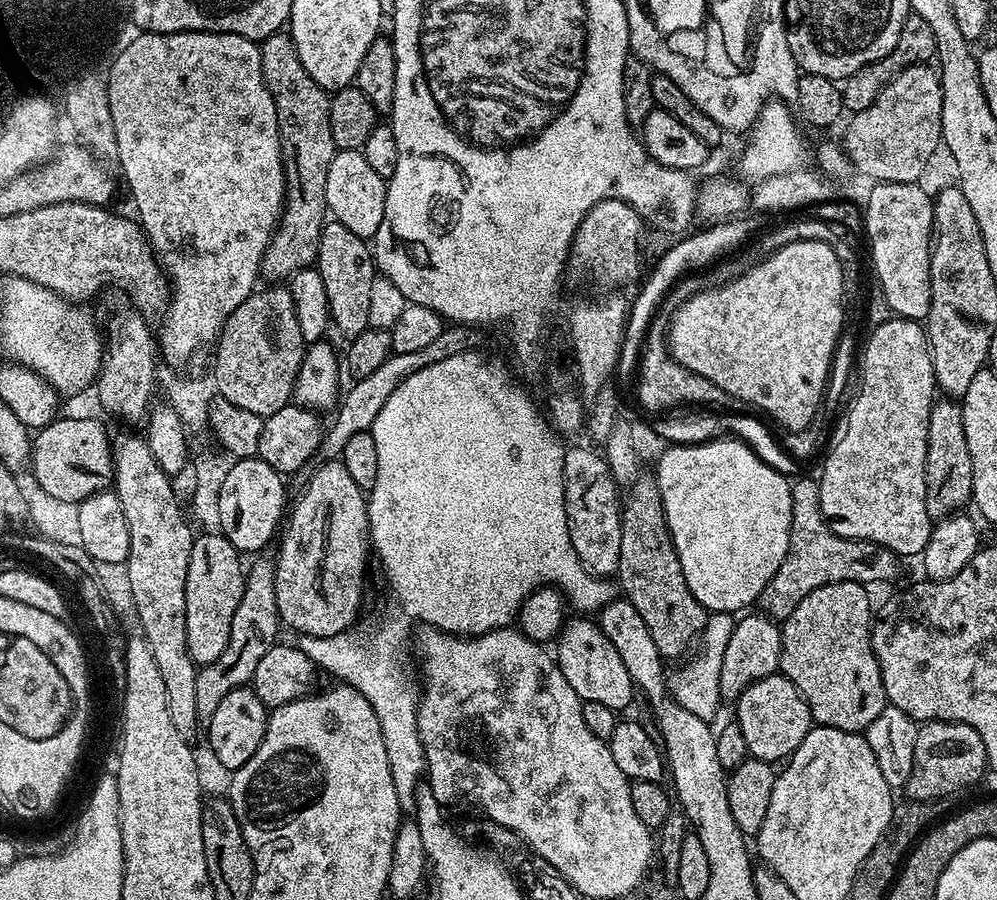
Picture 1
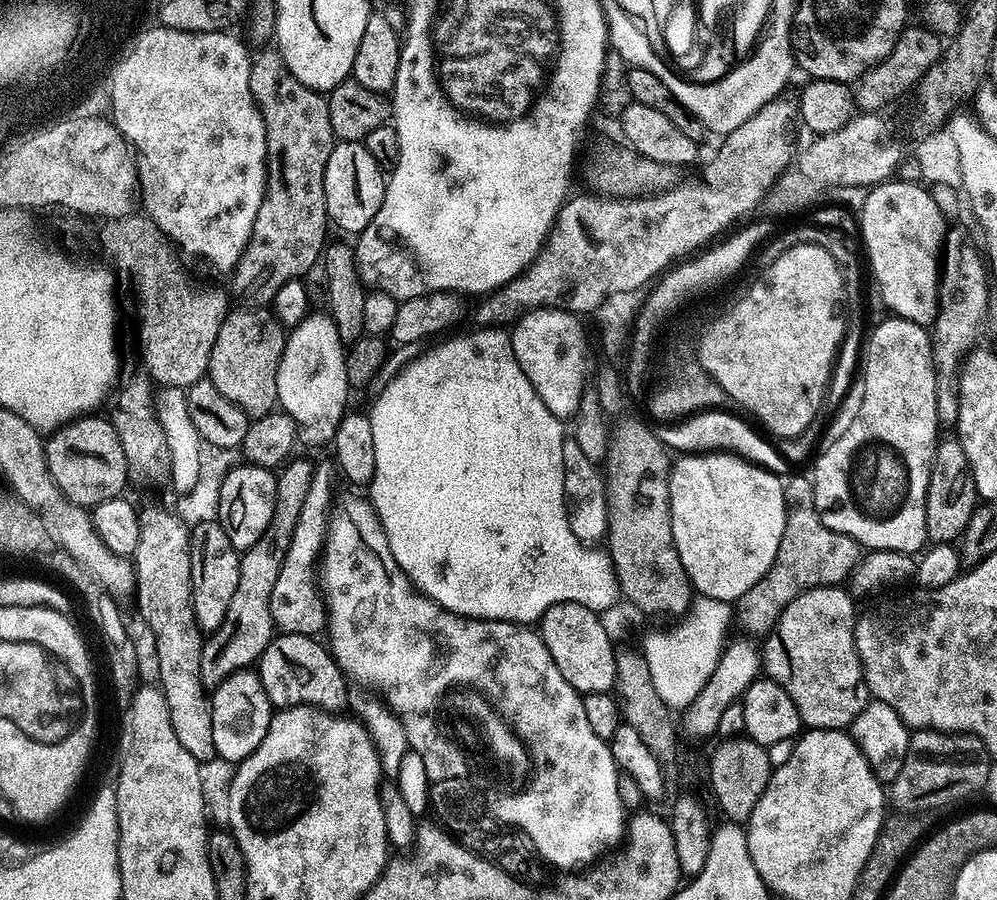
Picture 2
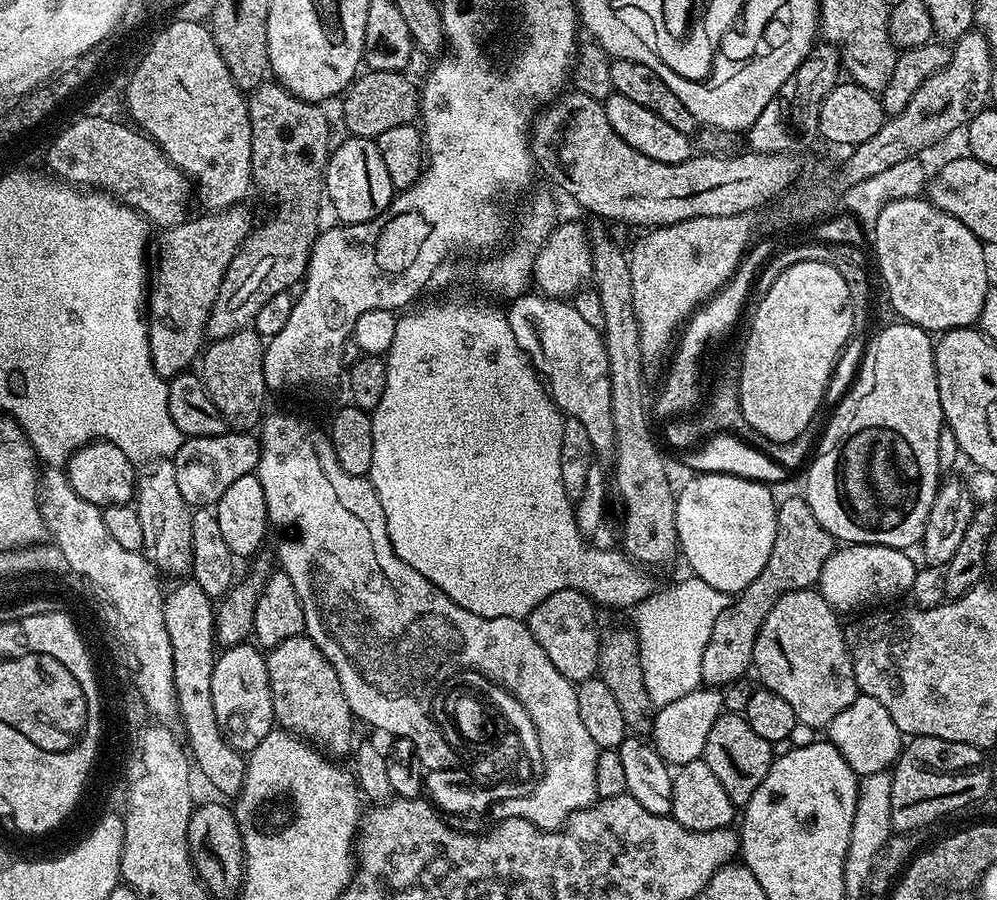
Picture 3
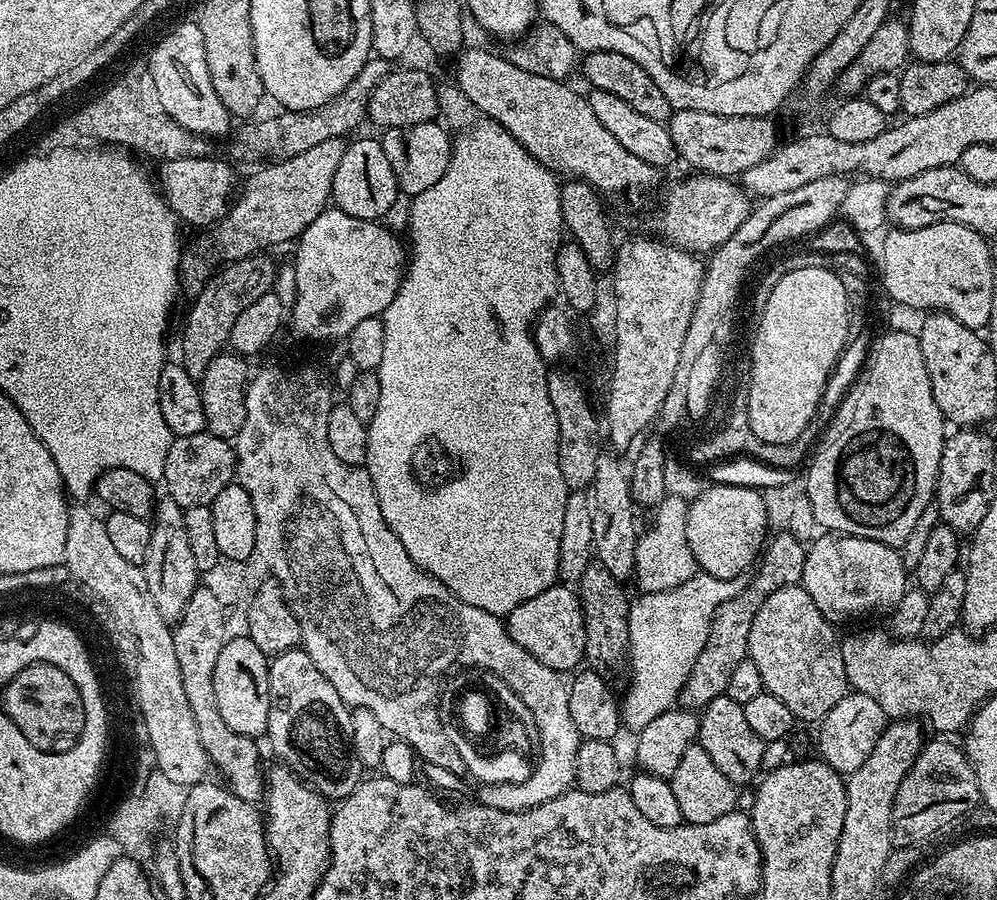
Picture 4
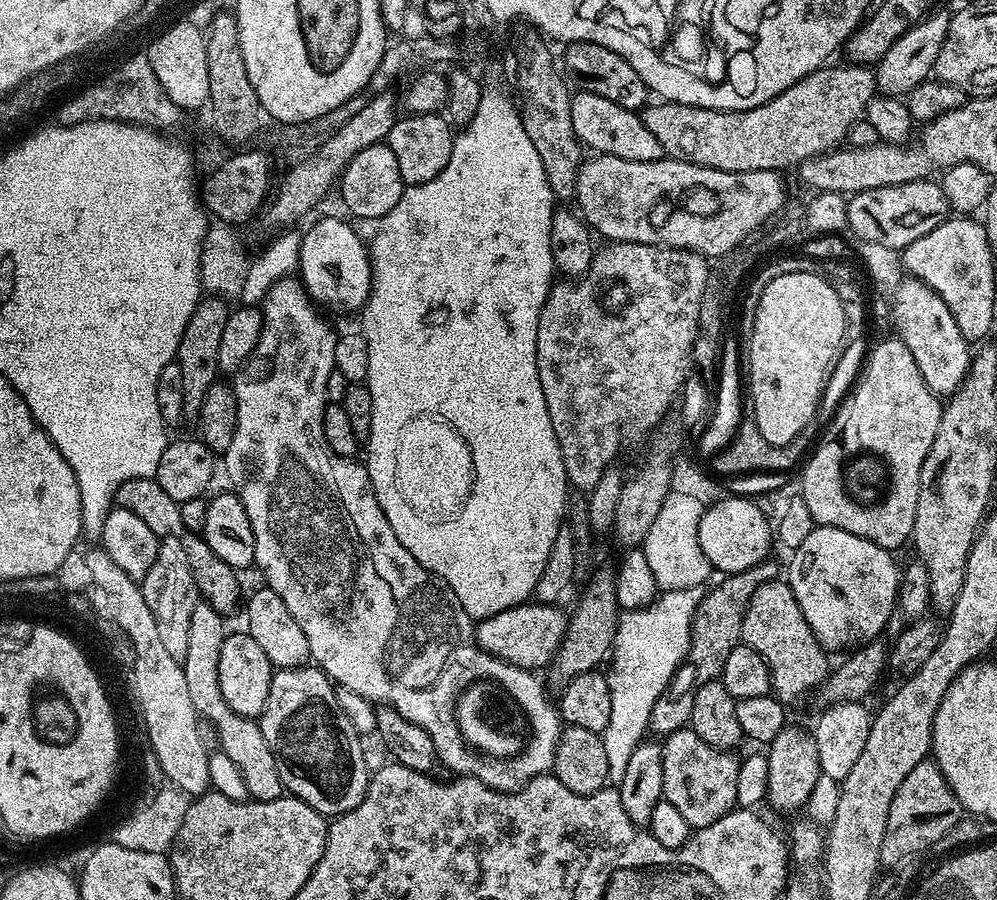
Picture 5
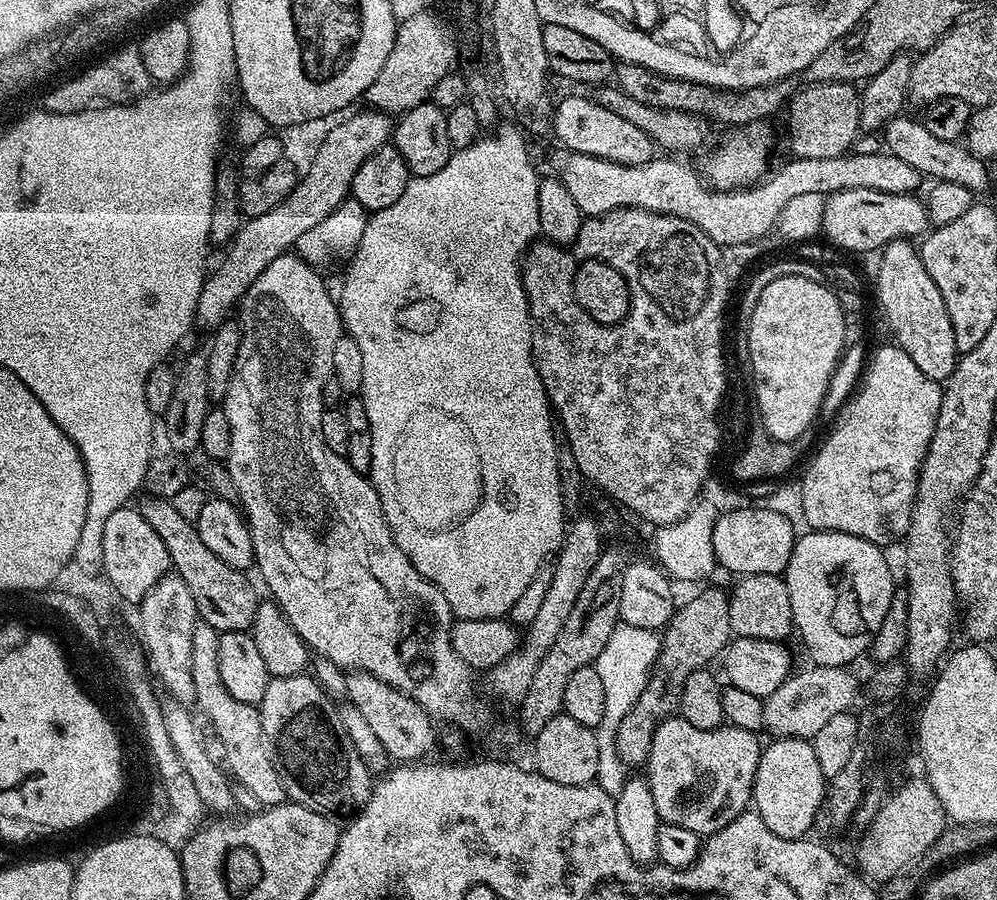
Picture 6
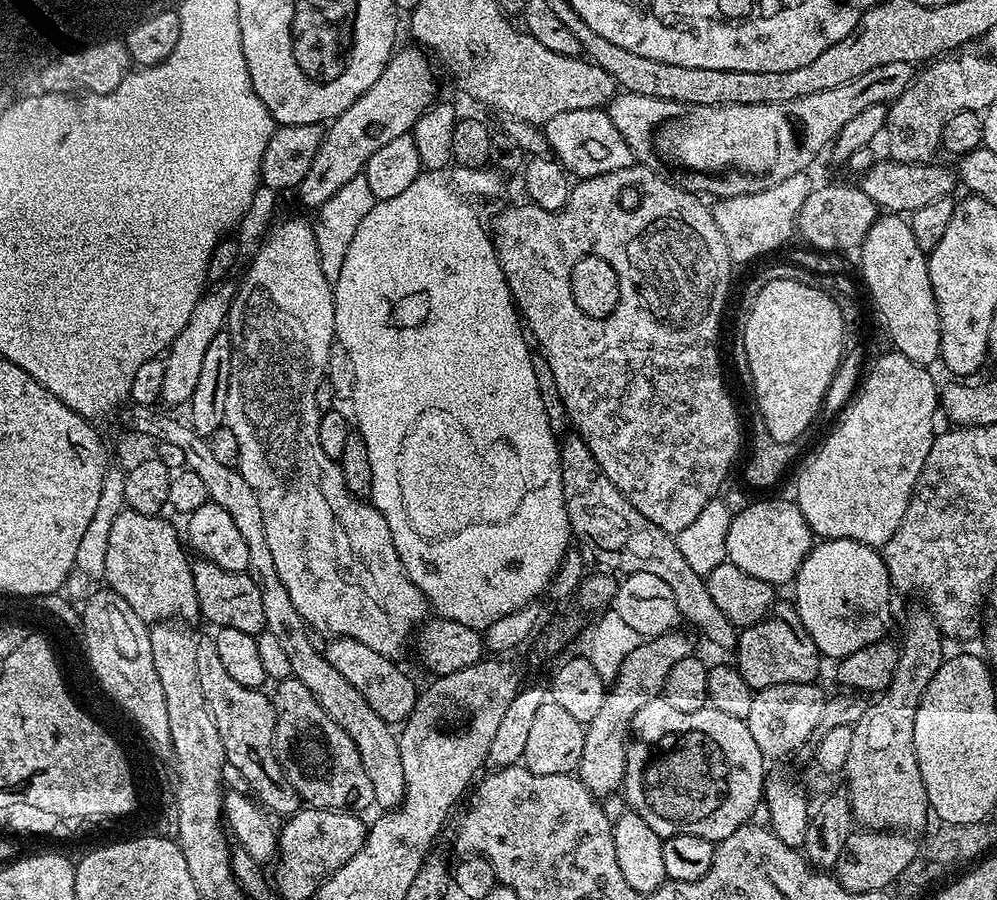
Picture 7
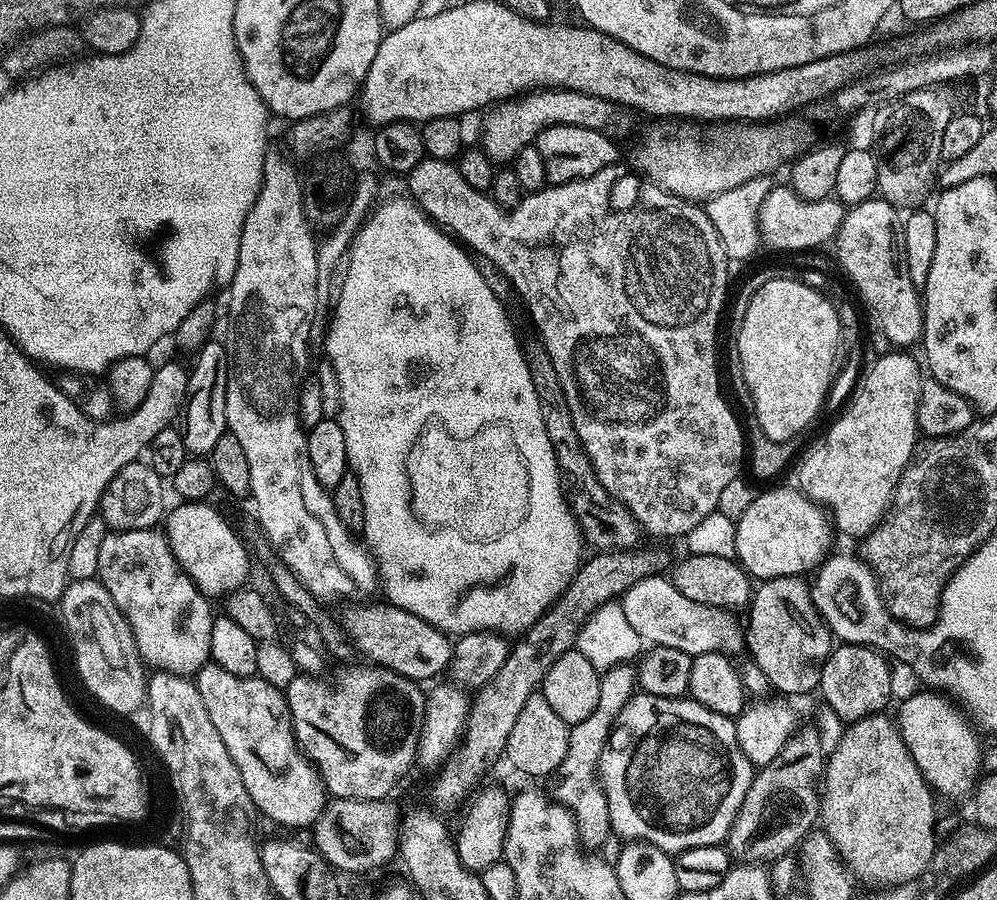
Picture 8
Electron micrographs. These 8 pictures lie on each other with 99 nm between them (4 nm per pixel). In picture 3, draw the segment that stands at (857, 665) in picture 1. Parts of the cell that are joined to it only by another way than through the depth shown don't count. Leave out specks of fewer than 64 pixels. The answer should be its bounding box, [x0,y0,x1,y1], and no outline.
[752,587,858,729]

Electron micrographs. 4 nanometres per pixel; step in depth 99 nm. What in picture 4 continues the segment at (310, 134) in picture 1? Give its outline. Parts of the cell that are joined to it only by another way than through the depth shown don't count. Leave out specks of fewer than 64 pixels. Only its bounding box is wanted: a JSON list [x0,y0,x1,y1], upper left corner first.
[179,254,277,377]

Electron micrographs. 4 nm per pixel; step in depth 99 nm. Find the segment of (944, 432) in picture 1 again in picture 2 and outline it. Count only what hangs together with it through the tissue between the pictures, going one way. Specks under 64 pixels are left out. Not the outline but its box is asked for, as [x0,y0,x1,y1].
[926,439,977,545]

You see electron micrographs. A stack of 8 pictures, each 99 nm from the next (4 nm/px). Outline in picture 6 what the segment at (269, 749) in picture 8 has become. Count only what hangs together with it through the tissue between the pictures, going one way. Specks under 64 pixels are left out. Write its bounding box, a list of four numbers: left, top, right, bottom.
[190,622,286,805]

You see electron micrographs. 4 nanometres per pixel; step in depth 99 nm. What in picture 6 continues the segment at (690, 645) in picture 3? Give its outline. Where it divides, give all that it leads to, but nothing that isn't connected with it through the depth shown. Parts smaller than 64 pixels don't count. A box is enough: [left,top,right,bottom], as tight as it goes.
[594,622,661,798]

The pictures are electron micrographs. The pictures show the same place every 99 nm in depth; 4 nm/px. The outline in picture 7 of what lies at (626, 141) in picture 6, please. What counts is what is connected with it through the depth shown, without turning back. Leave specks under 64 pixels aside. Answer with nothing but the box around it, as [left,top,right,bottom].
[542,108,637,178]

